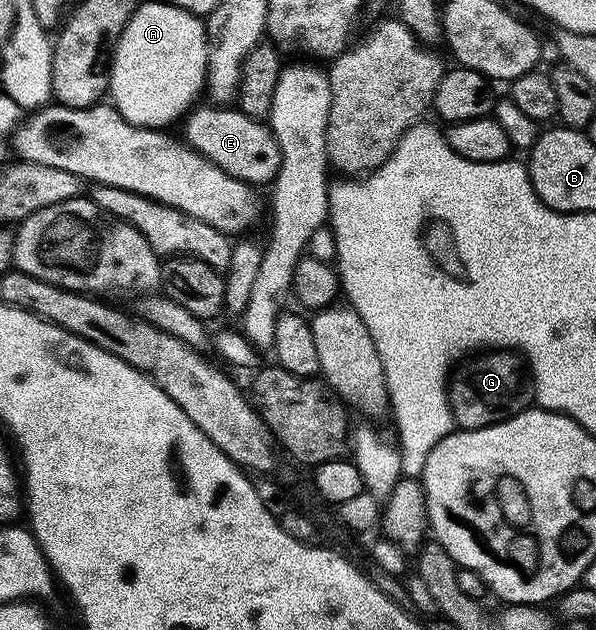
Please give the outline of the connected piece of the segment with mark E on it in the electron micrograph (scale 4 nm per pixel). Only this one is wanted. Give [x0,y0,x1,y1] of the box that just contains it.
[185,104,282,187]

